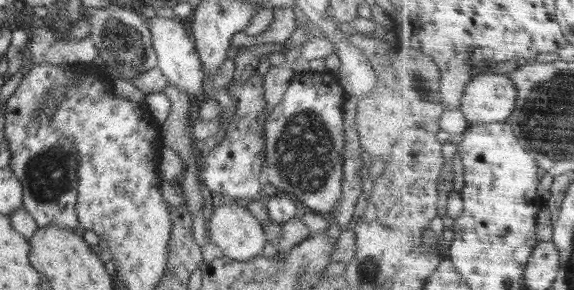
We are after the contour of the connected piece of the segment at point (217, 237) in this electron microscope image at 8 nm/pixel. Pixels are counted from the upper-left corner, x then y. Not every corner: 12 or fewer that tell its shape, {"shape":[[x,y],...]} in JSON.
{"shape":[[240,203],[215,208],[208,232],[236,261],[261,255],[260,221]]}

